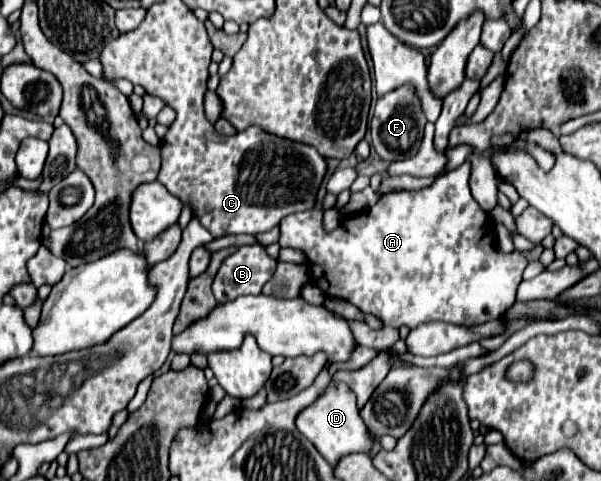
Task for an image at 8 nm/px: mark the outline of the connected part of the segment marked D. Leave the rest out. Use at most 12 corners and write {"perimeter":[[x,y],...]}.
{"perimeter":[[334,381],[296,427],[330,465],[370,453],[354,393]]}

